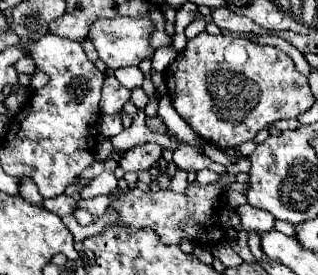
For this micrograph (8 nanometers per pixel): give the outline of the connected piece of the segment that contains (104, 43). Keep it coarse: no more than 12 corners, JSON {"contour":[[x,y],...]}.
{"contour":[[151,18],[91,24],[107,68],[139,66],[153,56]]}

